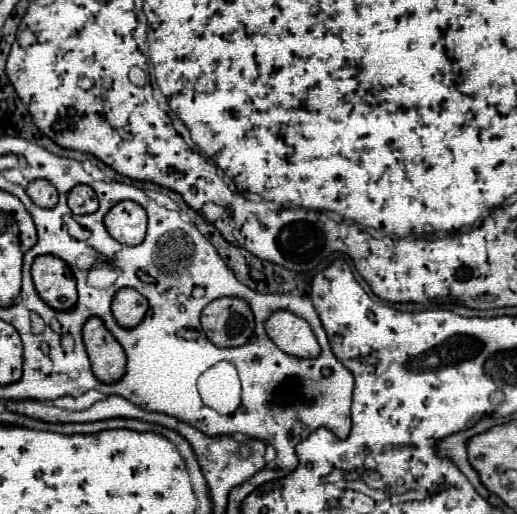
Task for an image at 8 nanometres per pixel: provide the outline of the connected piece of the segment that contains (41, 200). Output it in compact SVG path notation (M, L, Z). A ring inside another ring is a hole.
M37 179L37 181L31 181L27 185L27 195L31 197L31 201L39 207L45 207L45 209L53 209L57 205L57 189L45 181L45 179Z

